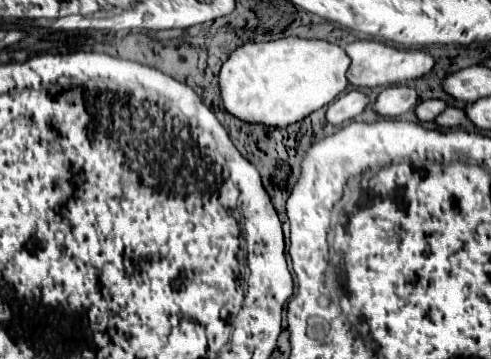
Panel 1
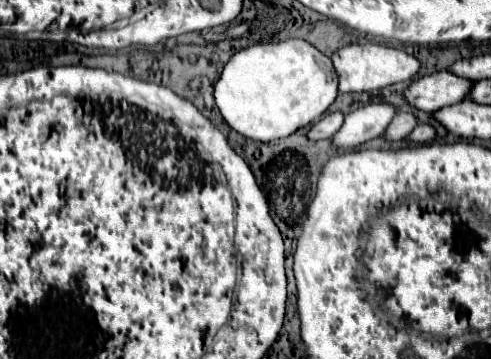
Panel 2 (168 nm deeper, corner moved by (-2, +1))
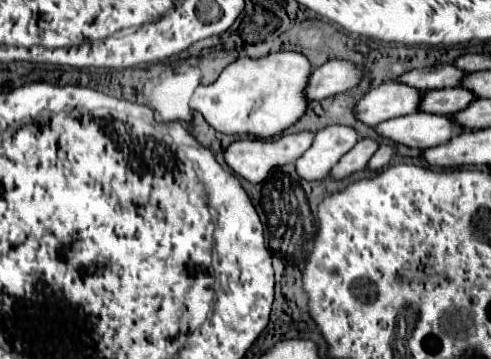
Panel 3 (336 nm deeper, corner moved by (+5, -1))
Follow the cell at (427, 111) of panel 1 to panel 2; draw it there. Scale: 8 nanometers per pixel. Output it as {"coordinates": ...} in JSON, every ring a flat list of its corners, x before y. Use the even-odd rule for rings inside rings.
{"coordinates":[[398,113,392,123,388,125,386,129,386,137,392,139,392,141,398,141,398,139,404,139,412,133,412,129,418,125,418,117,414,113]]}

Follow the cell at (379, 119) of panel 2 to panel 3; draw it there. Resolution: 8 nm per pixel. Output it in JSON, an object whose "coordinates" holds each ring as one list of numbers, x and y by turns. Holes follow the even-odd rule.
{"coordinates":[[331,125,319,133,311,147,295,163,295,171,305,181,321,181,329,169,357,143,357,133,351,127]]}

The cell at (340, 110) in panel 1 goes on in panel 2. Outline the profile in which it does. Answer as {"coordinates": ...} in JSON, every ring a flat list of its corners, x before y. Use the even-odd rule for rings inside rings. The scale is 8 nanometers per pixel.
{"coordinates":[[332,111,332,113,324,115,318,123,312,125,308,137,314,139,314,141,316,139,328,139,328,137,336,135,336,131,342,127,342,123,344,123,344,113,342,111]]}

